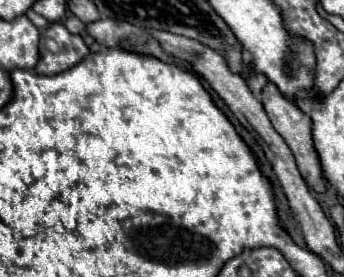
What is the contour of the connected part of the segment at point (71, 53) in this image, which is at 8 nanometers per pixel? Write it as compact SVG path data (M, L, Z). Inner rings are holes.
M51 23L40 38L41 59L35 65L35 71L39 75L61 73L77 65L87 53L89 53L89 47L81 39L81 35L69 33L63 23Z

